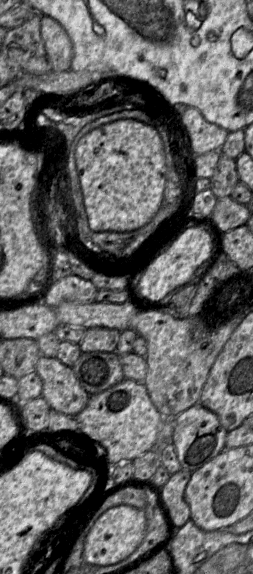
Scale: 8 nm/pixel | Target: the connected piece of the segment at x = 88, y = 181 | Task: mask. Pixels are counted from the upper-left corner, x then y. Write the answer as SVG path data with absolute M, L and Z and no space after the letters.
M120 119L95 128L78 141L75 163L83 210L94 232L134 231L158 212L166 184L166 160L165 146L155 127Z

